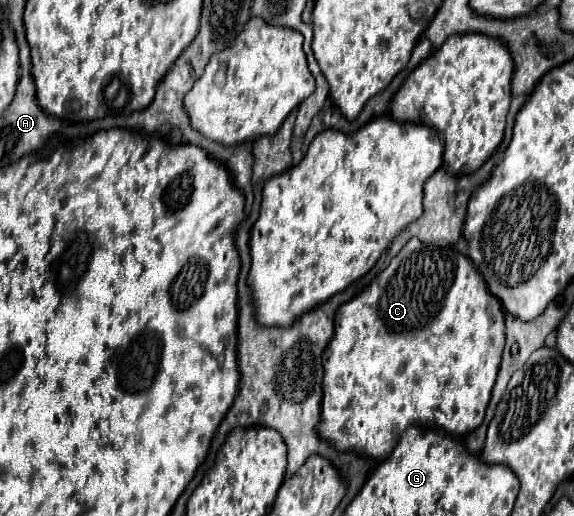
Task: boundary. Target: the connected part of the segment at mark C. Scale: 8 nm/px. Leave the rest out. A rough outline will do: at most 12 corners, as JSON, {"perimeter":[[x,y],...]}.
{"perimeter":[[411,239],[343,303],[319,433],[391,455],[485,417],[505,313]]}

